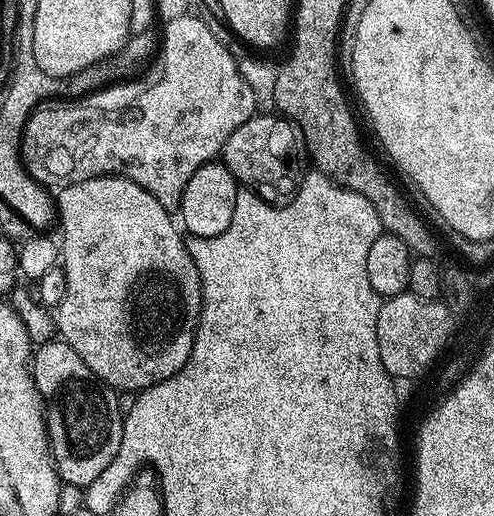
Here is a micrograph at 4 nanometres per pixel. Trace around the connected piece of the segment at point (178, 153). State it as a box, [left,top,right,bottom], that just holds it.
[22,16,258,212]

